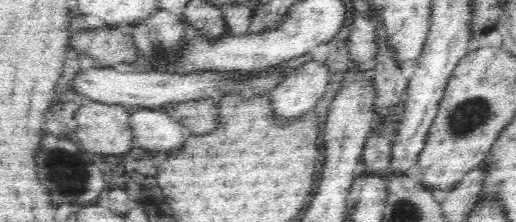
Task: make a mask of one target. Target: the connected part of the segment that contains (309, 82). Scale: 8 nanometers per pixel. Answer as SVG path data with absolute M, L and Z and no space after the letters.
M312 60L296 68L269 93L274 106L275 119L280 124L290 124L298 116L306 116L325 94L330 80L326 62Z

